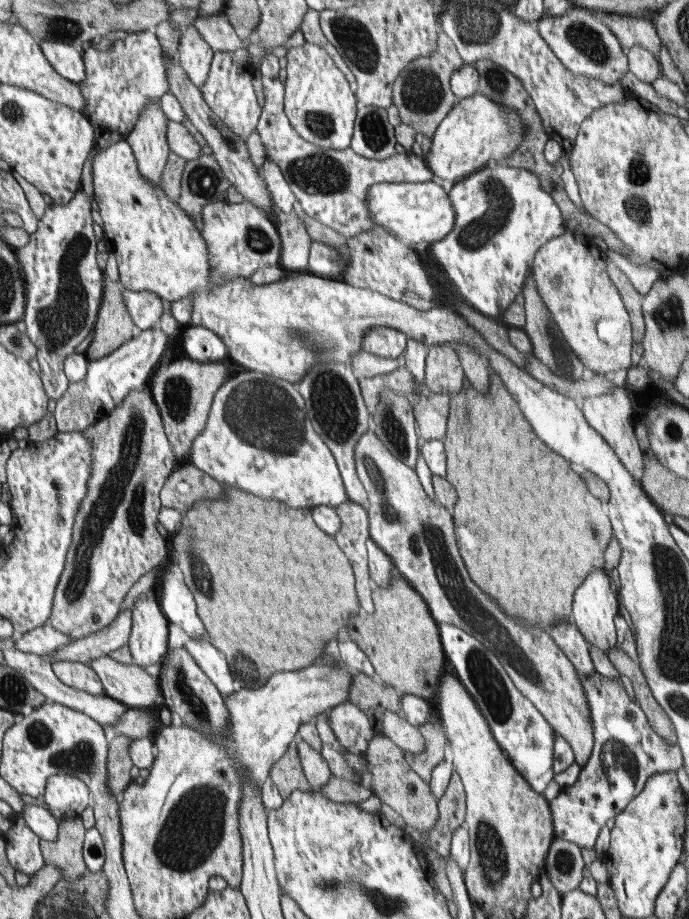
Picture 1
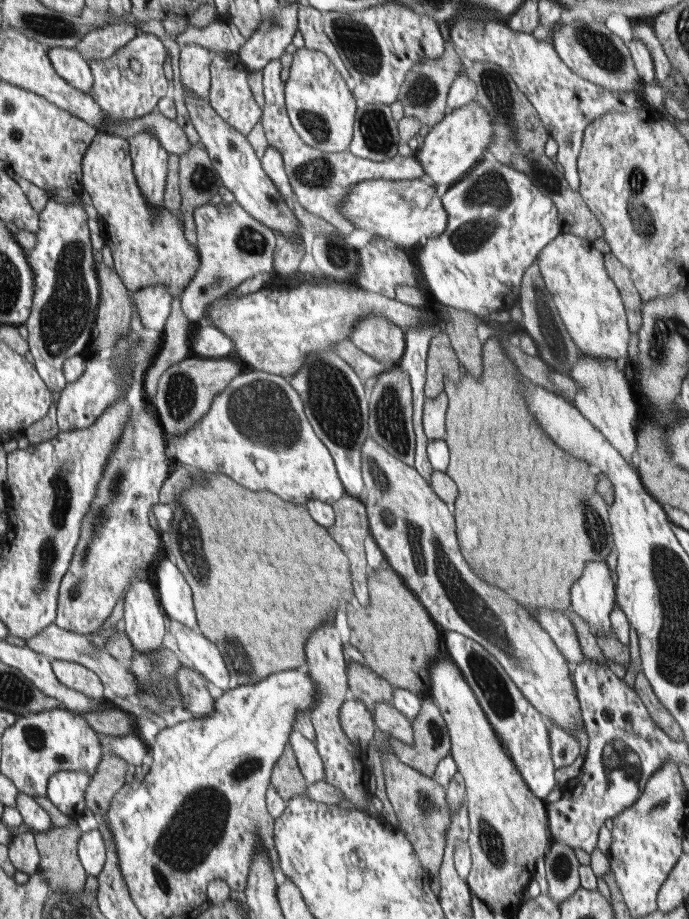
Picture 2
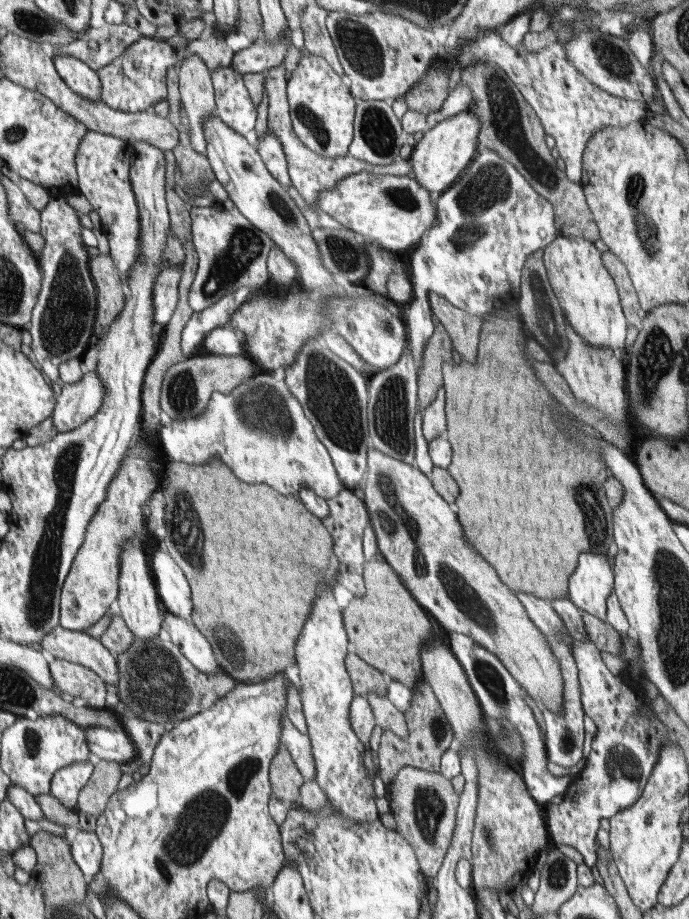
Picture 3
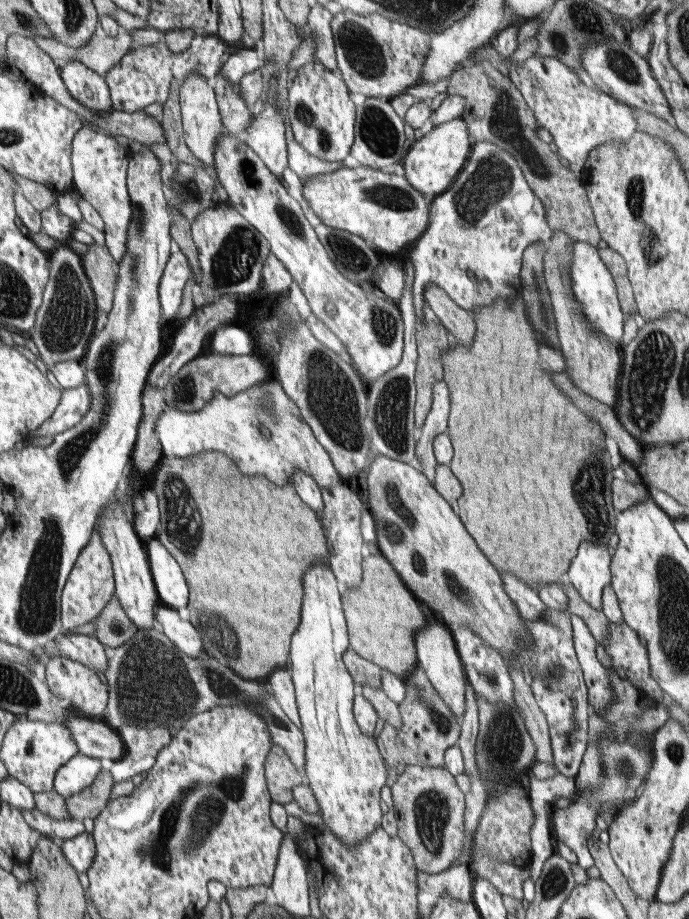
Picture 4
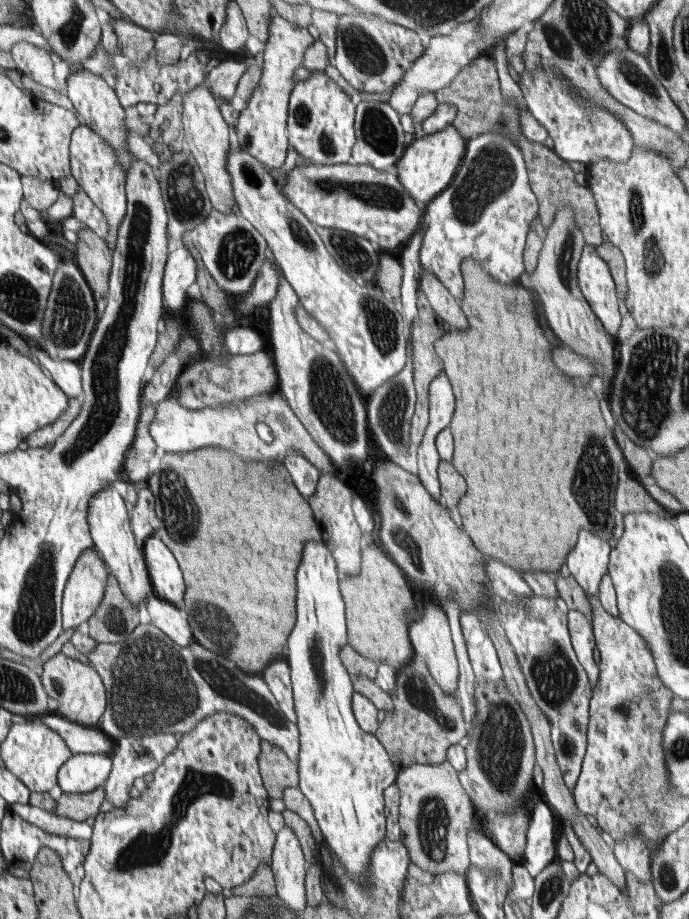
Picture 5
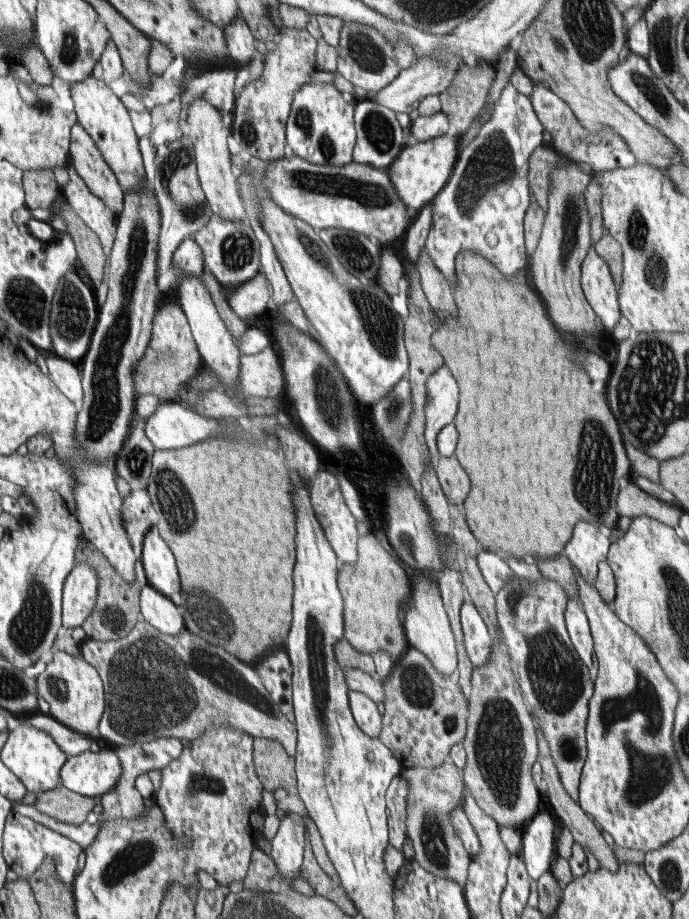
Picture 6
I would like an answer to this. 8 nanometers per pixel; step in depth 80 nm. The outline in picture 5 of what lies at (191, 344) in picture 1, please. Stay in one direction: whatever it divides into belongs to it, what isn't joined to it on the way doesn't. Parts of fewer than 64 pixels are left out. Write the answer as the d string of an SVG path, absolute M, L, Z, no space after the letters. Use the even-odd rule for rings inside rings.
M230 327L225 331L225 348L228 354L248 355L264 351L264 346L270 343L270 338L258 334L256 330L246 327Z

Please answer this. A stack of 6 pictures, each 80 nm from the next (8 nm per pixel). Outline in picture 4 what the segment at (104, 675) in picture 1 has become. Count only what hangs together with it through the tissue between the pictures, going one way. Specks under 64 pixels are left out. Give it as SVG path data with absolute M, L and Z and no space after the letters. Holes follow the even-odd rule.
M70 633L61 634L51 646L60 649L60 655L76 662L84 663L87 667L98 668L101 672L107 667L107 656L104 645L94 636Z

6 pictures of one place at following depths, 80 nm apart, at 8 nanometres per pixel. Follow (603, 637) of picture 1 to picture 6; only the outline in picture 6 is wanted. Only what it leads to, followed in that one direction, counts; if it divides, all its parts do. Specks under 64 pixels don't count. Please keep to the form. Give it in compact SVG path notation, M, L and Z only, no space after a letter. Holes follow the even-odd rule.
M578 521L575 524L571 539L564 545L563 554L569 558L572 566L589 582L595 581L598 572L598 563L607 560L607 554L611 545L606 531L586 521Z

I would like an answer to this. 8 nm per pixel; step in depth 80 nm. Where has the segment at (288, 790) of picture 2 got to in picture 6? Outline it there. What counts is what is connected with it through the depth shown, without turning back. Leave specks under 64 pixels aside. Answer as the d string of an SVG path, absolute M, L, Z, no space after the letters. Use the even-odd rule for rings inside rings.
M254 737L253 754L254 769L264 789L273 792L296 783L295 758L288 756L280 742Z

